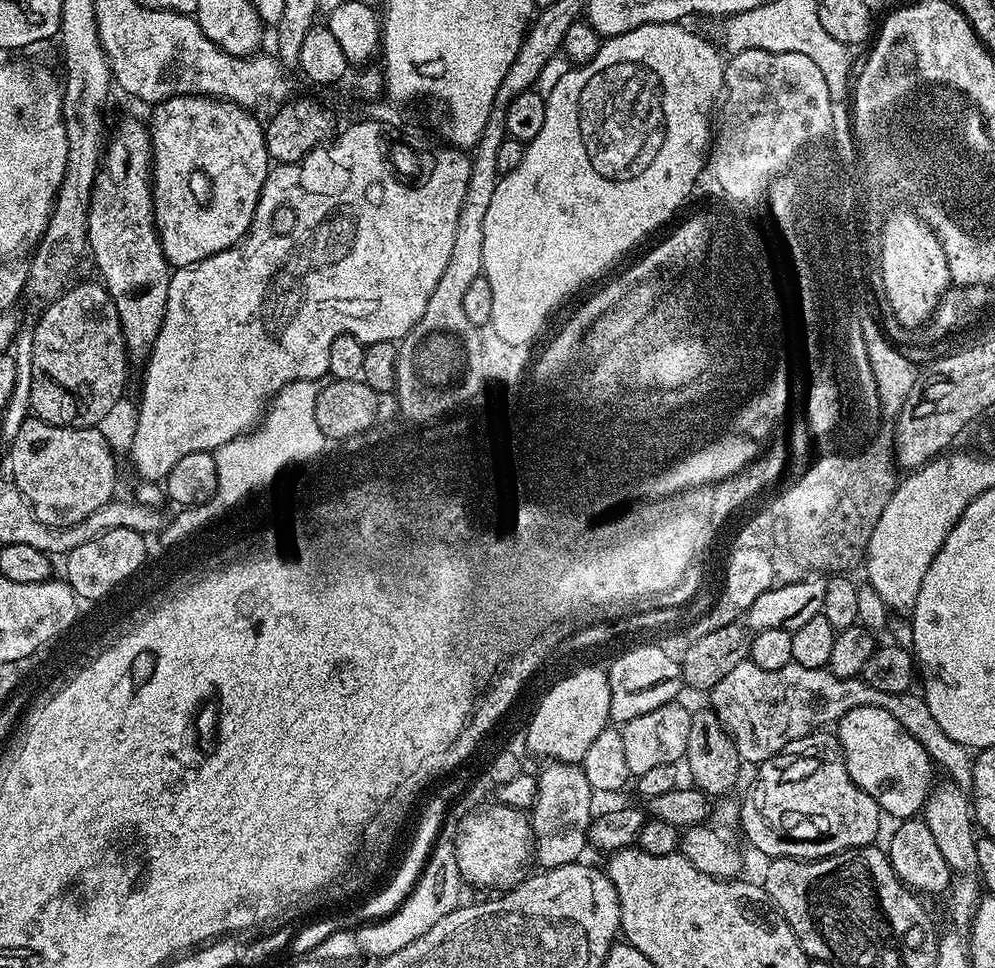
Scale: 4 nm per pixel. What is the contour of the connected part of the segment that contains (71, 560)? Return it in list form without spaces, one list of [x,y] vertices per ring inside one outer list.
[[[110,529],[101,534],[100,537],[94,538],[93,541],[85,542],[82,546],[78,546],[66,556],[64,568],[68,571],[66,582],[76,593],[81,601],[84,600],[100,600],[107,592],[115,593],[131,575],[134,575],[146,563],[150,556],[150,551],[146,545],[145,537],[130,529]]]

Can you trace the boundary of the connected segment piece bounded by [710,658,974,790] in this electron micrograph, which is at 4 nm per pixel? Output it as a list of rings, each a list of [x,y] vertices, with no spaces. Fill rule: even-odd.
[[[746,659],[730,674],[726,674],[710,691],[711,711],[722,722],[745,765],[759,766],[778,754],[790,742],[808,736],[825,726],[835,725],[850,710],[858,706],[878,706],[893,718],[902,722],[920,745],[926,750],[937,769],[948,771],[947,779],[968,790],[974,778],[973,753],[966,746],[954,742],[942,726],[930,714],[923,695],[915,691],[886,694],[886,690],[874,690],[863,678],[838,678],[827,668],[807,668],[790,663],[782,670],[761,670]]]

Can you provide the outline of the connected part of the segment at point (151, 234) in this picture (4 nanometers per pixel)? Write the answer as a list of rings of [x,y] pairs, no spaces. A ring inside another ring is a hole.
[[[132,116],[118,121],[112,136],[110,132],[106,140],[92,187],[92,201],[88,207],[88,252],[100,271],[99,279],[104,289],[118,310],[124,346],[128,349],[129,357],[133,361],[147,361],[158,338],[158,330],[162,330],[172,272],[156,233],[156,219],[152,209],[152,134],[145,121],[143,124]]]

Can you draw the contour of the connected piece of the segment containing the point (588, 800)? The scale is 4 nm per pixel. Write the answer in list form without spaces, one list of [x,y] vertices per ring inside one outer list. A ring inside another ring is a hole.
[[[551,761],[547,763],[541,773],[537,775],[536,798],[530,810],[532,821],[534,856],[539,860],[543,869],[556,868],[558,865],[577,863],[584,848],[587,849],[588,830],[594,815],[592,799],[594,793],[588,783],[583,769],[579,765],[558,763]]]

